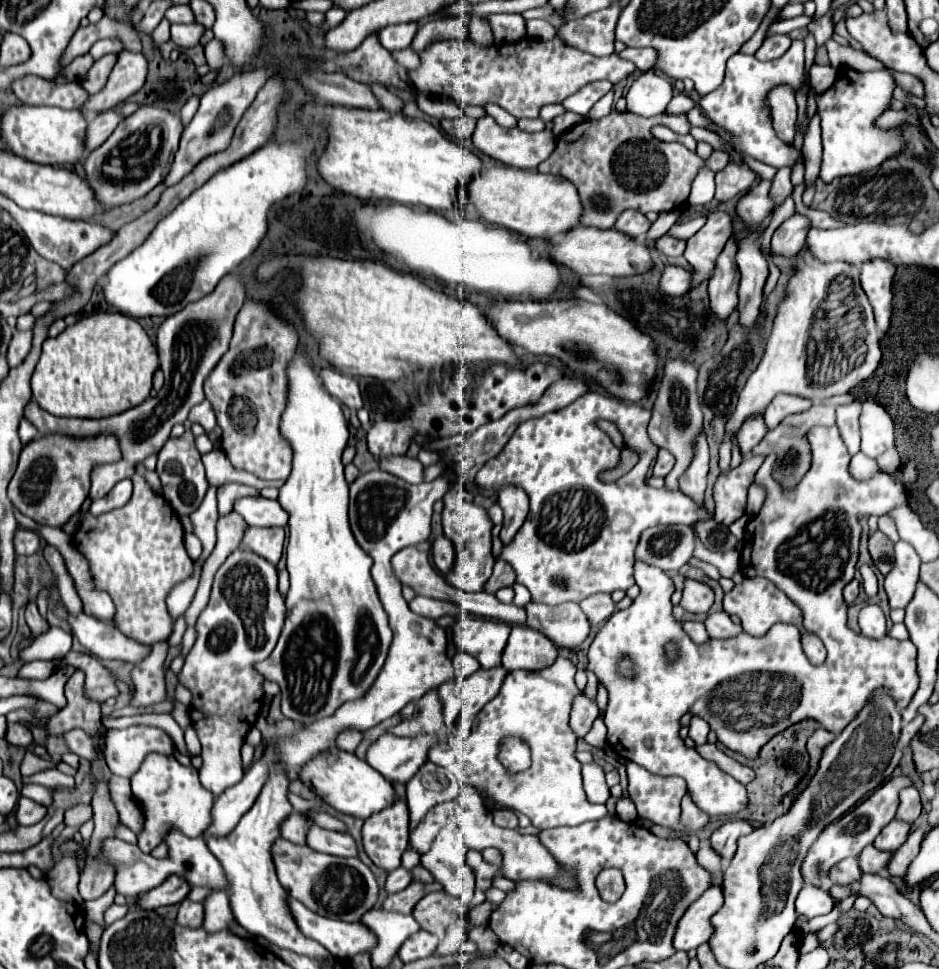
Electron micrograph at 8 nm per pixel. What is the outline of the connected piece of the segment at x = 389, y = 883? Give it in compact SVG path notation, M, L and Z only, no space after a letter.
M398 867L392 873L388 873L386 883L384 883L384 889L386 889L388 895L392 895L392 893L398 893L398 891L406 889L410 885L410 881L412 881L412 873L408 873L406 869Z

